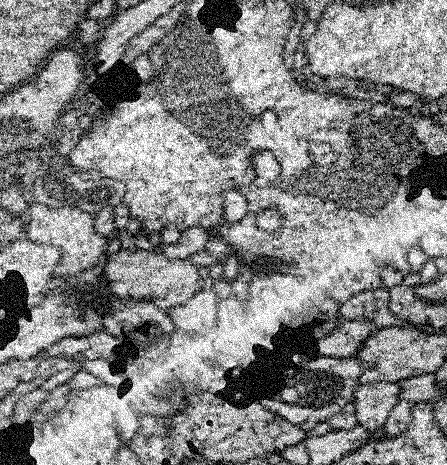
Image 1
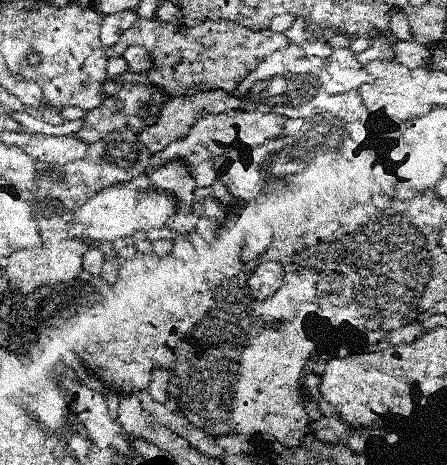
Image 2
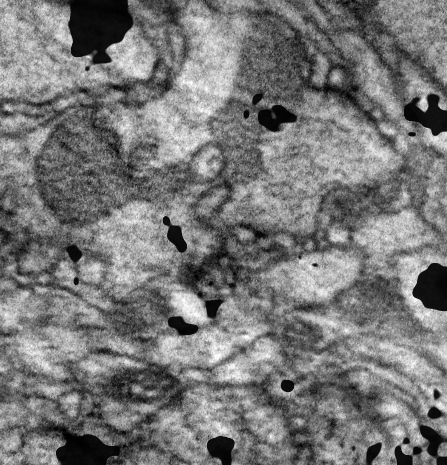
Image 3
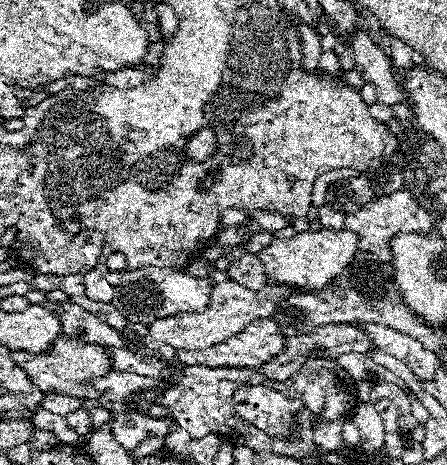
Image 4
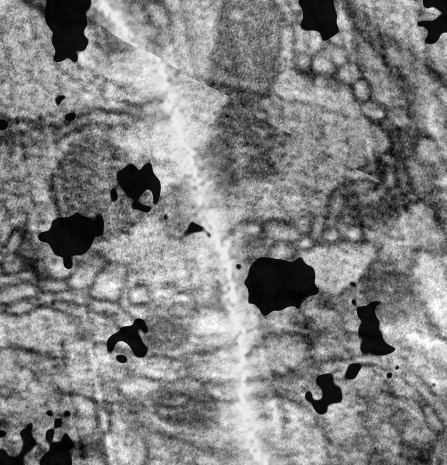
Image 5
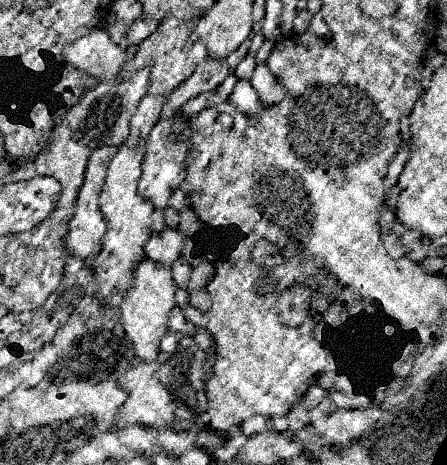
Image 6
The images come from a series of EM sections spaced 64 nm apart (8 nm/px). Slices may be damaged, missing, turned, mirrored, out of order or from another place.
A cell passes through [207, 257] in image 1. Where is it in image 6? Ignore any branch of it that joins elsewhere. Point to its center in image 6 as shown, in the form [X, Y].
[180, 273]

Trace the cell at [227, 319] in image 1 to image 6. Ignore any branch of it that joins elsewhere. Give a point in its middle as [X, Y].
[128, 215]

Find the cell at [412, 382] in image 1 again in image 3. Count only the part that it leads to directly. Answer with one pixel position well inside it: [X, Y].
[35, 385]

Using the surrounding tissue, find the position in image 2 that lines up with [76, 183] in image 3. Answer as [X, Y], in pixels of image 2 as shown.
[392, 251]

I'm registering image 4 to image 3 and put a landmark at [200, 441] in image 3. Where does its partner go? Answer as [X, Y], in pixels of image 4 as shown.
[191, 424]

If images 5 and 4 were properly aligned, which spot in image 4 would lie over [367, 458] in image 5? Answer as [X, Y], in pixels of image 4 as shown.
[351, 446]

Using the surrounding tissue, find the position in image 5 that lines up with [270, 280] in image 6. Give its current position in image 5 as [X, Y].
[255, 166]

